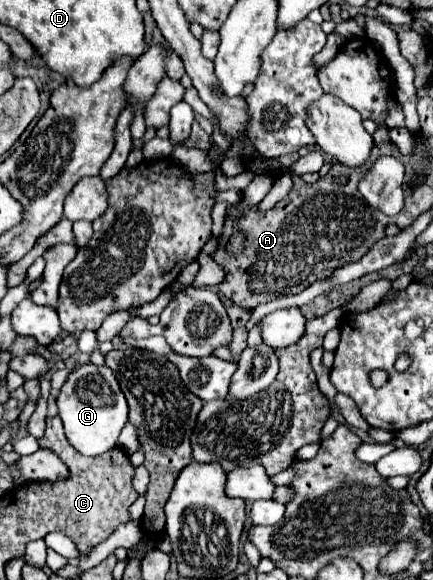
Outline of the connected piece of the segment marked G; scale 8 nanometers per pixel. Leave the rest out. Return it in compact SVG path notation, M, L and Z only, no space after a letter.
M86 363L68 375L58 397L60 419L66 439L82 455L102 455L118 445L118 435L128 423L128 403L114 373L106 365Z

